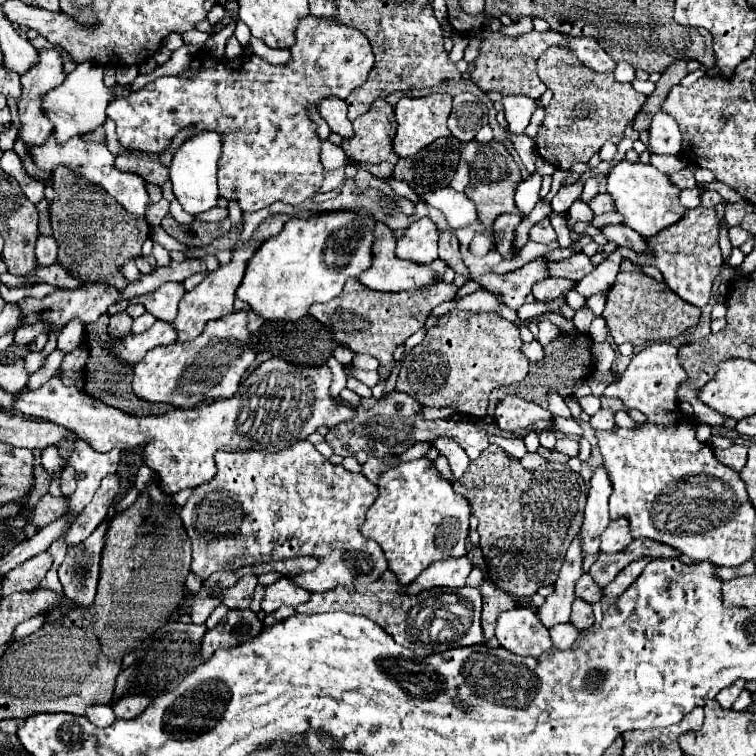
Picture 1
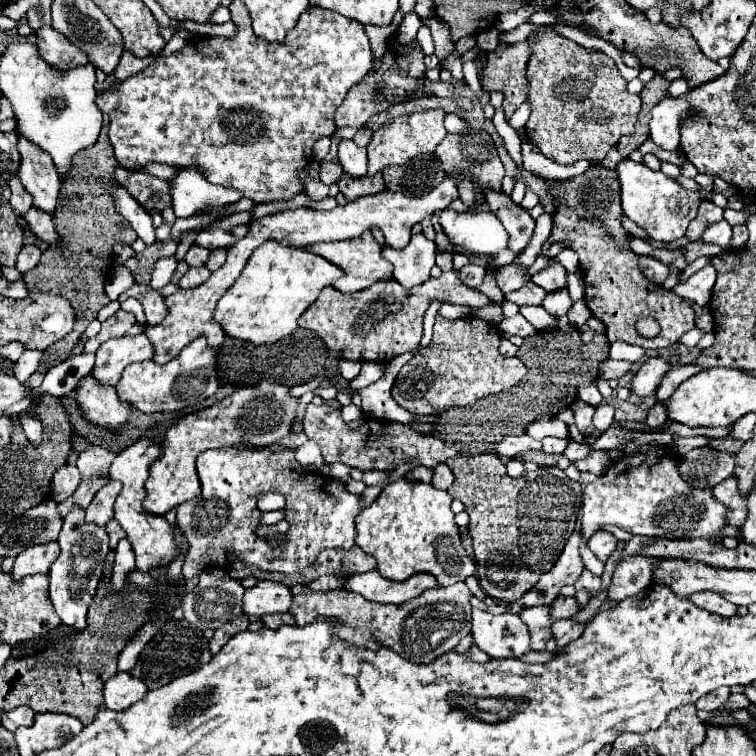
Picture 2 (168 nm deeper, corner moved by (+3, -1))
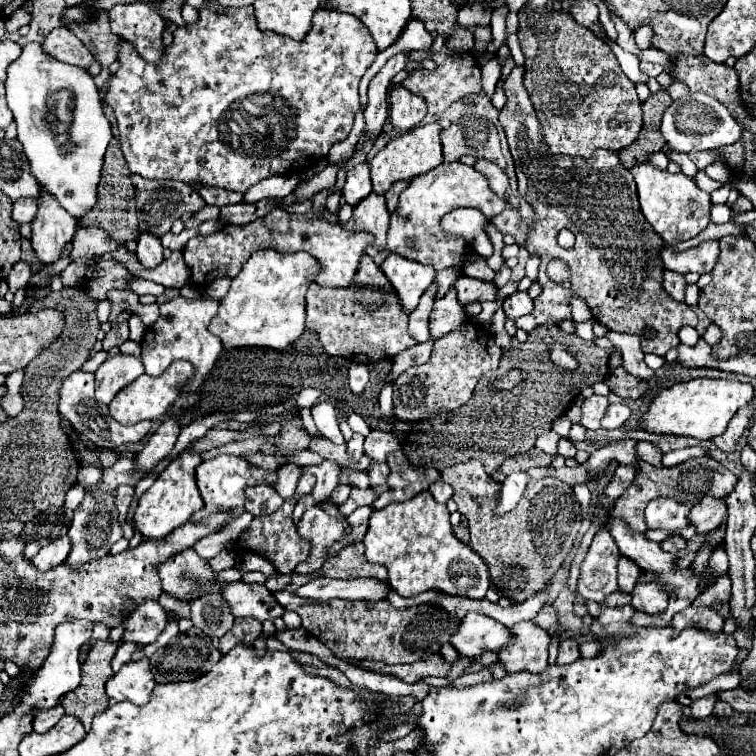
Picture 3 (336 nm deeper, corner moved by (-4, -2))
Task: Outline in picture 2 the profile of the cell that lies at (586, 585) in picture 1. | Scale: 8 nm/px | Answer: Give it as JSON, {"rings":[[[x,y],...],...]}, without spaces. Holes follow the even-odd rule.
{"rings":[[[558,597],[554,601],[554,605],[550,605],[550,617],[552,617],[552,621],[564,619],[564,617],[572,617],[576,613],[580,613],[580,609],[578,609],[574,597]]]}

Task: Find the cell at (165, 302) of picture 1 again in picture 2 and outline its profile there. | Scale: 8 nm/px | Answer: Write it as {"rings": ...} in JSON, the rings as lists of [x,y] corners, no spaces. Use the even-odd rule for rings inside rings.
{"rings":[[[132,285],[118,297],[118,301],[126,301],[128,297],[134,297],[142,303],[148,325],[158,325],[158,321],[162,321],[162,317],[166,315],[164,297],[158,291],[150,289],[148,285]]]}

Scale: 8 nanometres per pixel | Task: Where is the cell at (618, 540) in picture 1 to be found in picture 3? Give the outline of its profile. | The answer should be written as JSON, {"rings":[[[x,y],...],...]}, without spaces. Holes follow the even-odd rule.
{"rings":[[[607,530],[595,534],[591,548],[581,564],[581,574],[577,582],[577,592],[583,598],[601,602],[611,592],[617,590],[617,544]]]}

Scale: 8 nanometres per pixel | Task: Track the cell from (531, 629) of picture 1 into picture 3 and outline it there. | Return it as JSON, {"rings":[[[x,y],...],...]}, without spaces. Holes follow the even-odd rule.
{"rings":[[[467,614],[461,620],[457,634],[451,638],[451,644],[459,654],[479,656],[483,652],[499,652],[505,646],[511,646],[513,632],[483,614]]]}

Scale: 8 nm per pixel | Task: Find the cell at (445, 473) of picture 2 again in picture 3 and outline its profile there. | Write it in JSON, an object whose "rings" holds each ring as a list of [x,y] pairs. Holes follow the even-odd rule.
{"rings":[[[441,480],[433,482],[433,484],[429,486],[429,492],[435,496],[437,502],[447,502],[447,500],[453,496],[453,488],[451,488],[447,482],[441,482]]]}

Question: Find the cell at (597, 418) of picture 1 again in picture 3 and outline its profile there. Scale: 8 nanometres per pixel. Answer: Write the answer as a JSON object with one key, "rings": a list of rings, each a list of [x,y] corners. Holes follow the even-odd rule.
{"rings":[[[609,404],[603,420],[601,420],[601,426],[607,428],[607,430],[613,430],[613,428],[619,428],[627,418],[629,418],[629,408],[625,404]]]}

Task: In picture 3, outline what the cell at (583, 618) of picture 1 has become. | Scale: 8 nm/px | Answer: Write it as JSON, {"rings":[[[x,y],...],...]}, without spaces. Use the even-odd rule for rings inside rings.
{"rings":[[[565,638],[559,644],[559,656],[557,656],[557,664],[571,664],[579,658],[579,644],[573,638]]]}

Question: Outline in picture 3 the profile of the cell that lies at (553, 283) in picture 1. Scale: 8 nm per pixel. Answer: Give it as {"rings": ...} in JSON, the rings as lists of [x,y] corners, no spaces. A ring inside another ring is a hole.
{"rings":[[[515,292],[503,302],[503,310],[505,310],[507,318],[515,320],[515,318],[525,316],[533,310],[533,298],[527,292]]]}

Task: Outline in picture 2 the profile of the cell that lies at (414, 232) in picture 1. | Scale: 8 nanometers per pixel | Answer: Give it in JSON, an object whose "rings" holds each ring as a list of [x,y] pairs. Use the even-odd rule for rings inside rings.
{"rings":[[[418,233],[412,235],[408,247],[402,251],[384,247],[382,257],[386,257],[394,267],[392,279],[398,281],[404,289],[410,289],[430,277],[430,269],[434,267],[434,249],[436,243],[428,241],[422,233]]]}

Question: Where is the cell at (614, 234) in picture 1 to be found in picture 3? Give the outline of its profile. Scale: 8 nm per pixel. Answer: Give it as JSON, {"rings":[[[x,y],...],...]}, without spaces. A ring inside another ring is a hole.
{"rings":[[[665,270],[665,274],[663,274],[663,286],[665,286],[665,292],[671,294],[671,298],[675,298],[679,302],[685,298],[685,278],[681,274]]]}

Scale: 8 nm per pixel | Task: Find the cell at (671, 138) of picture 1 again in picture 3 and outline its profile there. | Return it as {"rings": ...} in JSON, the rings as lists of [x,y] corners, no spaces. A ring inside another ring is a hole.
{"rings":[[[689,94],[671,102],[661,120],[661,134],[667,140],[667,146],[677,152],[695,152],[695,150],[713,150],[725,144],[733,144],[741,136],[741,126],[727,112],[727,108],[707,94]]]}

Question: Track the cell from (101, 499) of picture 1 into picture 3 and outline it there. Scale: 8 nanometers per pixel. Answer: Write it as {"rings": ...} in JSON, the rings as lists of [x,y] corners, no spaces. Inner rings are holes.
{"rings":[[[117,486],[115,490],[115,506],[117,506],[117,512],[119,512],[119,522],[123,524],[125,522],[125,516],[127,516],[127,506],[131,504],[131,498],[135,494],[135,488],[133,486]]]}

